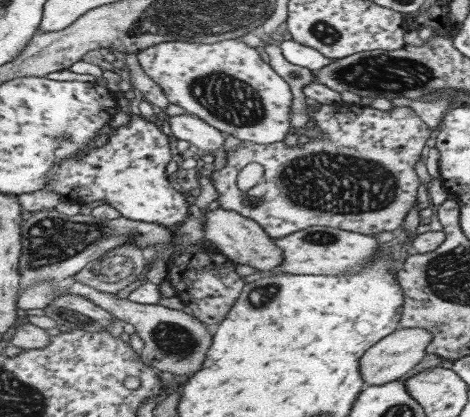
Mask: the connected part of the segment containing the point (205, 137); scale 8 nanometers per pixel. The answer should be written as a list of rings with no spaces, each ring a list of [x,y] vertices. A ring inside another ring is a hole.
[[[188,114],[168,116],[168,126],[176,139],[184,139],[202,151],[216,151],[225,147],[224,135],[206,122]]]

